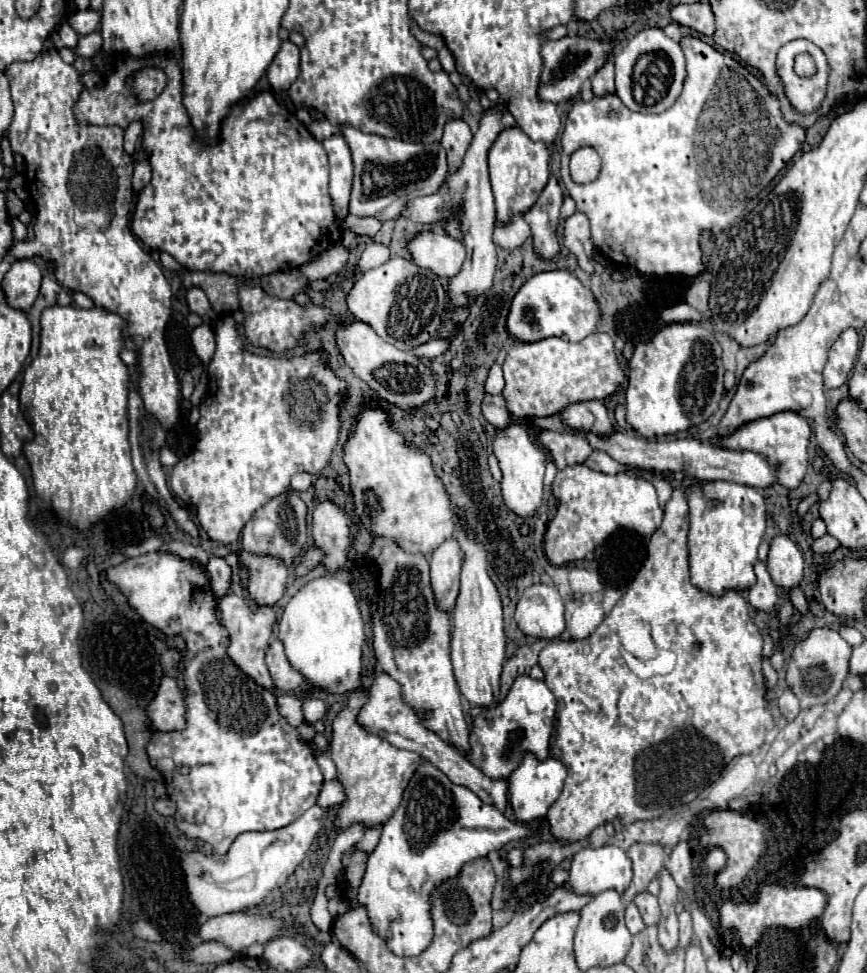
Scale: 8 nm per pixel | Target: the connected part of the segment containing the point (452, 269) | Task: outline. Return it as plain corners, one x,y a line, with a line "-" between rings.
421,232
407,244
407,248
413,254
413,262
417,262
421,268
433,270
443,278
457,276
467,258
463,242
447,234

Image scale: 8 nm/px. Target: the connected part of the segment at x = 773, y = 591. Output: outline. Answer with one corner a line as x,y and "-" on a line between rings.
757,560
755,564
755,574
757,574
757,584
749,590
749,604
757,610
773,612
773,606
777,606
779,596
777,596
777,586
771,580
771,574
767,572
767,562

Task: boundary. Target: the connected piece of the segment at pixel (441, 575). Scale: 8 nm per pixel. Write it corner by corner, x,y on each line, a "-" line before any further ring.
455,538
445,540
429,560
431,566
431,588
435,604
443,612
451,612
459,594
459,572
461,572
461,548

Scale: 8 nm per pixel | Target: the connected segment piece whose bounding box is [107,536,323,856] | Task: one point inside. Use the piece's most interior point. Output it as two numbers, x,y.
238,767

